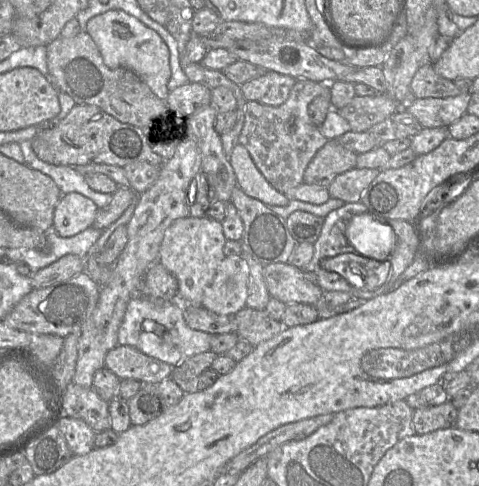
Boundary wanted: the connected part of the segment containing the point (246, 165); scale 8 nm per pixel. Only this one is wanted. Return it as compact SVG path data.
M238 143L229 157L237 185L244 193L267 206L286 206L289 199L285 193L274 188L256 167L248 150Z

